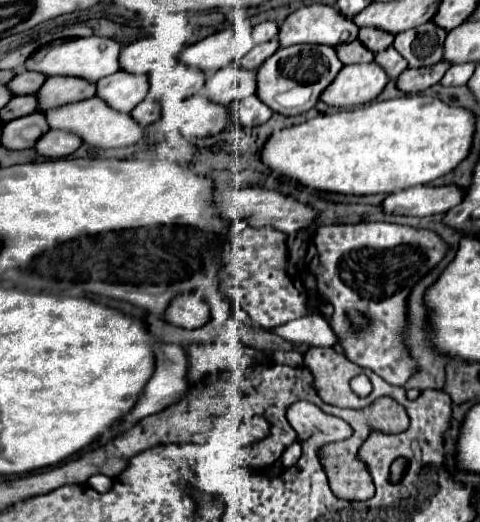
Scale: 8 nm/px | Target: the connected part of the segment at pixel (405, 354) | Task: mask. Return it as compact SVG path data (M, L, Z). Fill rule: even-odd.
M376 221L358 225L324 225L316 231L310 243L310 255L306 253L306 263L318 279L320 295L334 305L334 313L328 321L338 337L342 337L342 347L350 361L372 369L394 387L404 387L410 381L418 371L418 363L406 345L408 295L422 275L434 269L448 251L450 245L436 231L400 223ZM350 309L360 309L374 319L368 333L350 333L346 319L346 311Z

